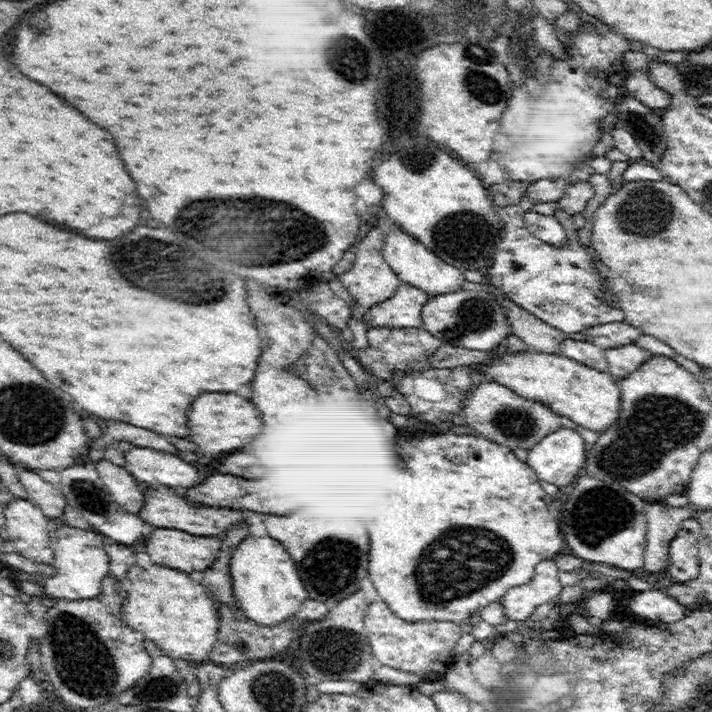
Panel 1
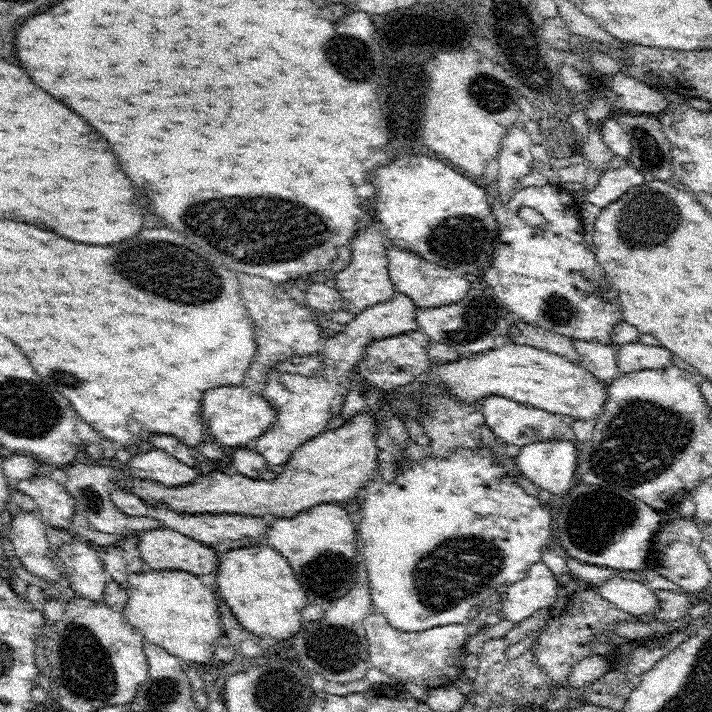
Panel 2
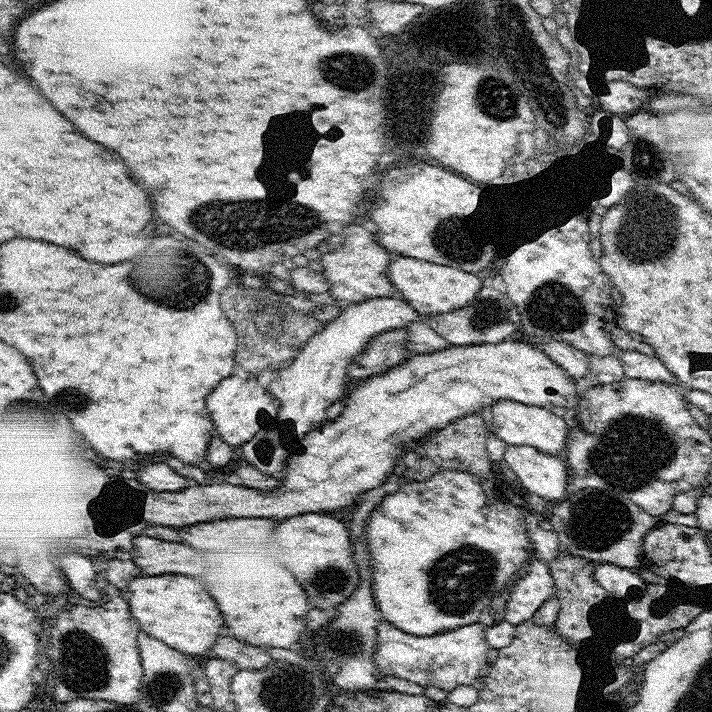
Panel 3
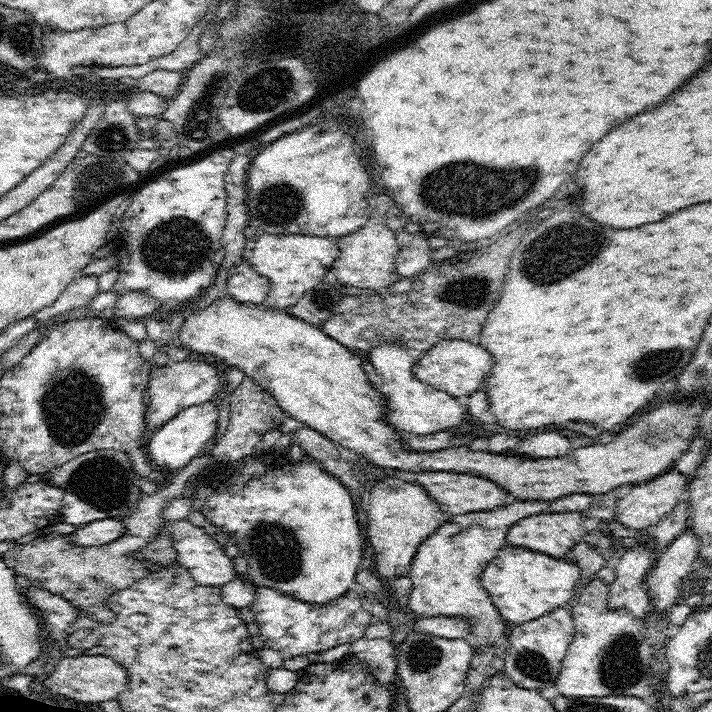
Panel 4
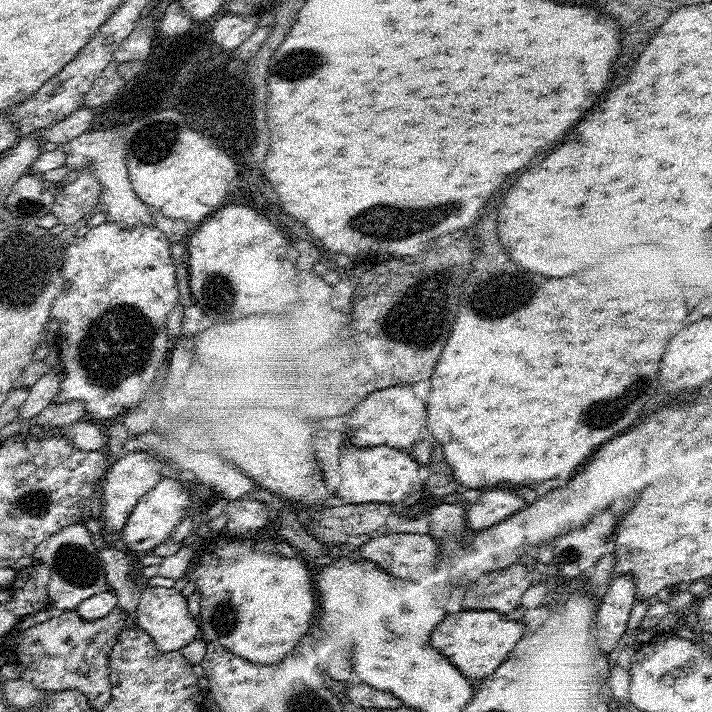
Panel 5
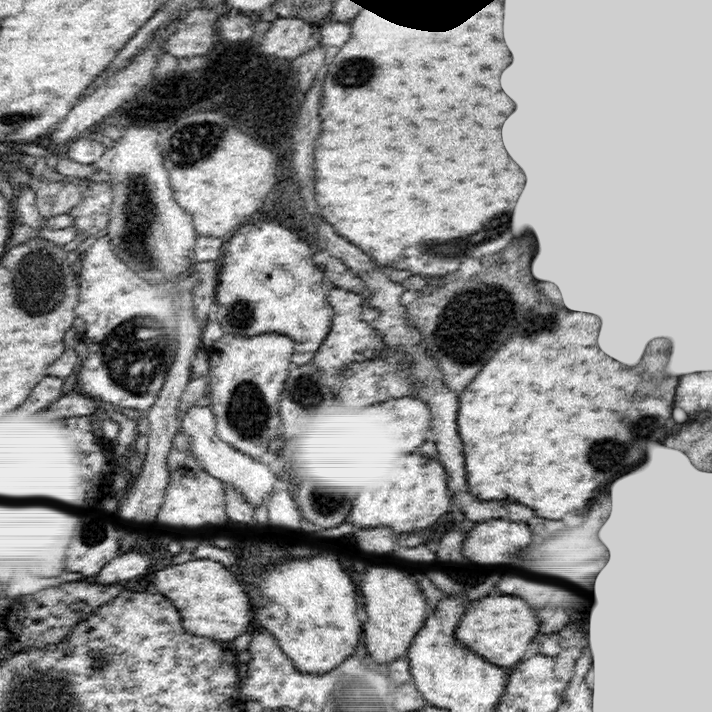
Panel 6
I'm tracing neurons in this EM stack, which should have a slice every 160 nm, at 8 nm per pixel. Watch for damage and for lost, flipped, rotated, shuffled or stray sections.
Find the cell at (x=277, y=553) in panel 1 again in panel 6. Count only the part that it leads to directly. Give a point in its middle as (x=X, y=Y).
(x=443, y=673)

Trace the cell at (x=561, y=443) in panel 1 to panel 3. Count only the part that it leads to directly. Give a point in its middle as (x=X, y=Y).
(x=544, y=475)

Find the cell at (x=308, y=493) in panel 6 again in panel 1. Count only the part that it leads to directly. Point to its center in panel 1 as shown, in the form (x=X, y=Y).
(x=218, y=423)

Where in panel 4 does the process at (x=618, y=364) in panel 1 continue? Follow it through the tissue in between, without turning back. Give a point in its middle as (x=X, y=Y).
(x=81, y=291)

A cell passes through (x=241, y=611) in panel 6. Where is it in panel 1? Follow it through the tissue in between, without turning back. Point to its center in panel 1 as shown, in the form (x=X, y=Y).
(x=520, y=602)

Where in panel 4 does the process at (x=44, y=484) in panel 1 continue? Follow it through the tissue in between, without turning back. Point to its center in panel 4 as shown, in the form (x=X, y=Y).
(x=643, y=506)

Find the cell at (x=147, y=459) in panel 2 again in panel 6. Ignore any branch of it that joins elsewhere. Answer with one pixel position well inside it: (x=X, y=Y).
(x=495, y=547)

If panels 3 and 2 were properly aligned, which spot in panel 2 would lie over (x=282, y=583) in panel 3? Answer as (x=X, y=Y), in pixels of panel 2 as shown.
(x=282, y=584)

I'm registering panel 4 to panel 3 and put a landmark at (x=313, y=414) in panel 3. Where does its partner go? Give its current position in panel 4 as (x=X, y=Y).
(x=389, y=381)

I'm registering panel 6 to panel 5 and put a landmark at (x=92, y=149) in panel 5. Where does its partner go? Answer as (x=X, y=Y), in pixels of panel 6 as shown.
(x=126, y=143)

